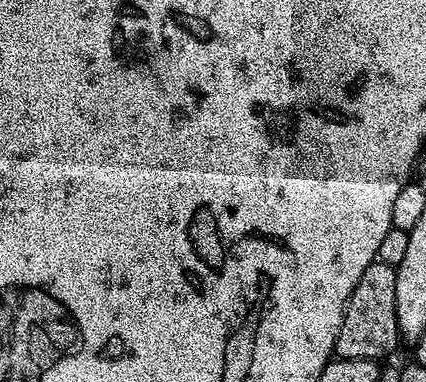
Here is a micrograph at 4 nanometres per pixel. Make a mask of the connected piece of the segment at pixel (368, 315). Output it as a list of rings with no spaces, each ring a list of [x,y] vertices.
[[[376,260],[363,271],[351,299],[345,305],[343,323],[335,339],[335,353],[338,358],[367,359],[380,362],[401,341],[399,323],[395,315],[395,279],[397,270],[392,265]]]

